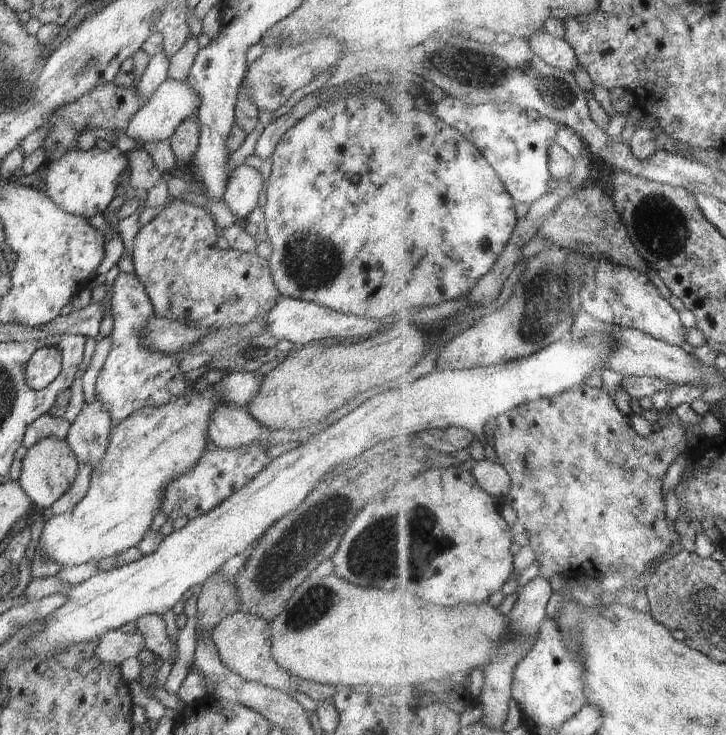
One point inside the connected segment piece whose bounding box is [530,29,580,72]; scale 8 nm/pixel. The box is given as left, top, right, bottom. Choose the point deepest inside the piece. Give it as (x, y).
(558, 52)

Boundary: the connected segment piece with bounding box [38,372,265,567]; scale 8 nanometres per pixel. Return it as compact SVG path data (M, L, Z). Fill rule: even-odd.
M258 372L230 373L200 392L194 390L186 396L171 398L171 401L162 406L135 410L129 417L112 426L104 456L93 466L90 488L82 500L68 512L48 516L39 536L38 548L41 553L44 553L49 561L68 567L84 564L90 559L101 561L106 557L122 555L138 546L150 530L154 516L161 509L166 487L176 477L196 466L205 454L209 422L217 400L226 401L234 407L247 408L249 402L258 394L264 376Z

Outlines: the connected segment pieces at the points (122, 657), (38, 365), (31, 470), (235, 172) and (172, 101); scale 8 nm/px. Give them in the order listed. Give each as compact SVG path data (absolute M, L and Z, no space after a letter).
M120 630L108 631L95 650L95 657L102 662L121 665L125 660L134 658L145 649L145 640L139 632Z
M56 348L38 349L25 368L27 385L39 391L47 387L61 371L61 354Z
M49 436L41 438L30 445L21 462L21 475L17 481L20 483L22 490L30 497L33 504L45 510L45 513L48 513L54 502L74 482L79 460L64 439Z
M246 164L235 167L227 178L223 202L237 219L244 219L258 206L258 196L265 185L258 169Z
M166 79L152 95L150 101L142 105L136 114L132 115L131 121L122 131L132 138L135 142L135 148L140 150L145 144L151 142L165 141L174 134L176 127L188 115L196 113L199 110L199 96L193 92L187 80L178 81L174 79Z

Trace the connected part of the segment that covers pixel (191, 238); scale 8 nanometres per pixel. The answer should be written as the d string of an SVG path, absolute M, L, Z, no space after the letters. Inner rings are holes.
M175 198L167 202L165 208L150 222L139 228L131 255L133 272L144 285L156 317L166 317L208 332L222 327L242 326L255 318L263 319L266 316L281 295L271 277L270 260L260 258L255 252L216 248L219 235L218 226L208 210Z

